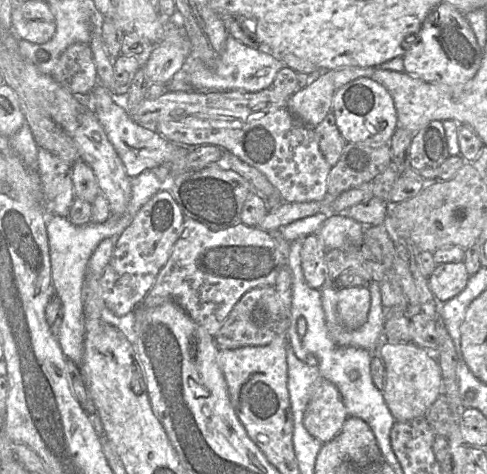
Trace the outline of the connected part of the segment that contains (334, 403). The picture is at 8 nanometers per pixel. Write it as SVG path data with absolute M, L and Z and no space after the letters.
M320 379L305 410L304 426L311 436L321 443L331 441L349 417L337 387Z

